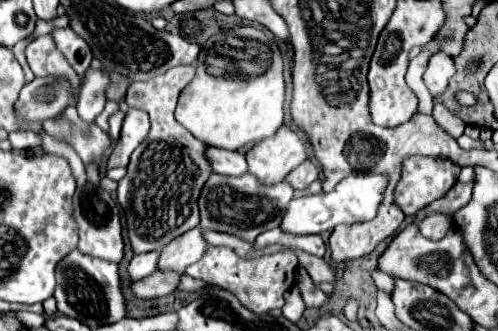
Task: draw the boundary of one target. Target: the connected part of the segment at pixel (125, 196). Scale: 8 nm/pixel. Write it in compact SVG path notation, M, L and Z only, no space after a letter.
M195 65L173 67L165 75L151 79L149 83L131 83L127 89L129 107L137 107L149 113L151 129L145 141L133 151L127 165L127 175L119 181L117 201L125 209L127 237L133 253L159 251L175 237L187 233L199 225L197 197L205 179L211 175L211 167L205 159L205 143L189 135L175 117L177 97L191 83Z

